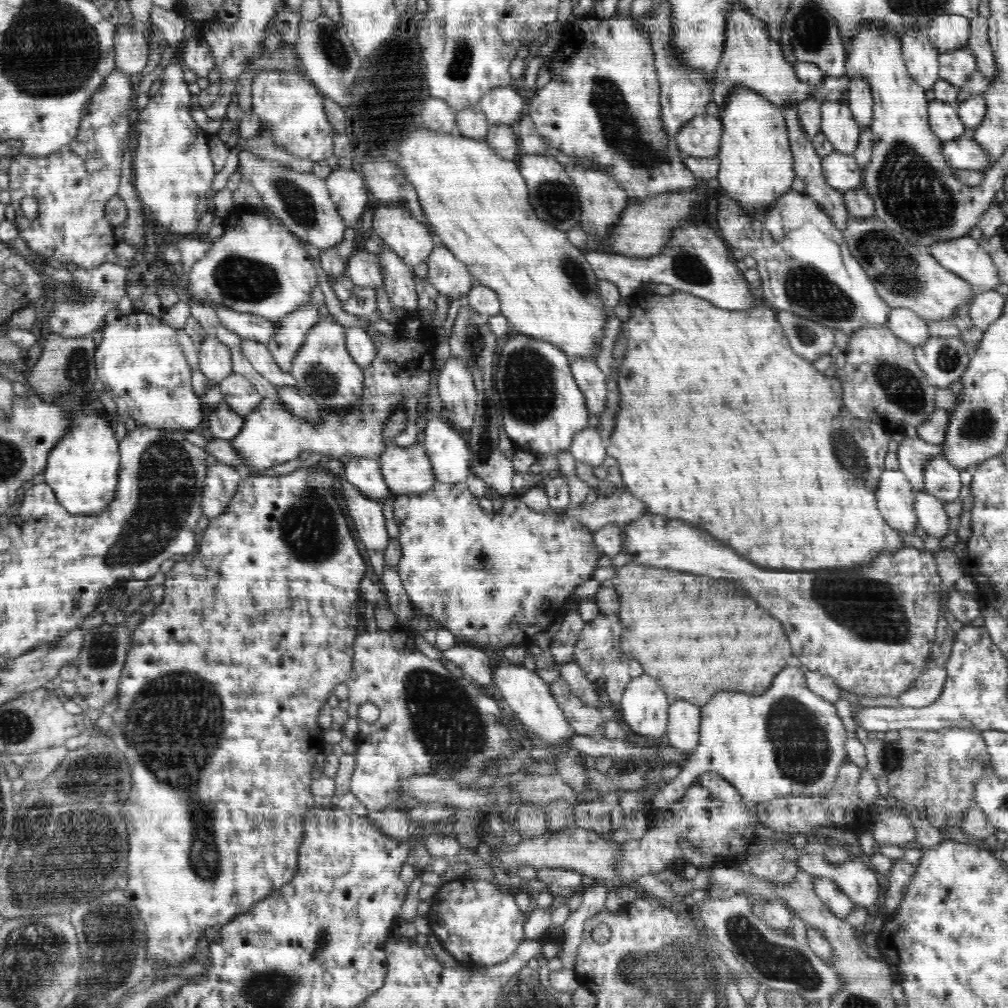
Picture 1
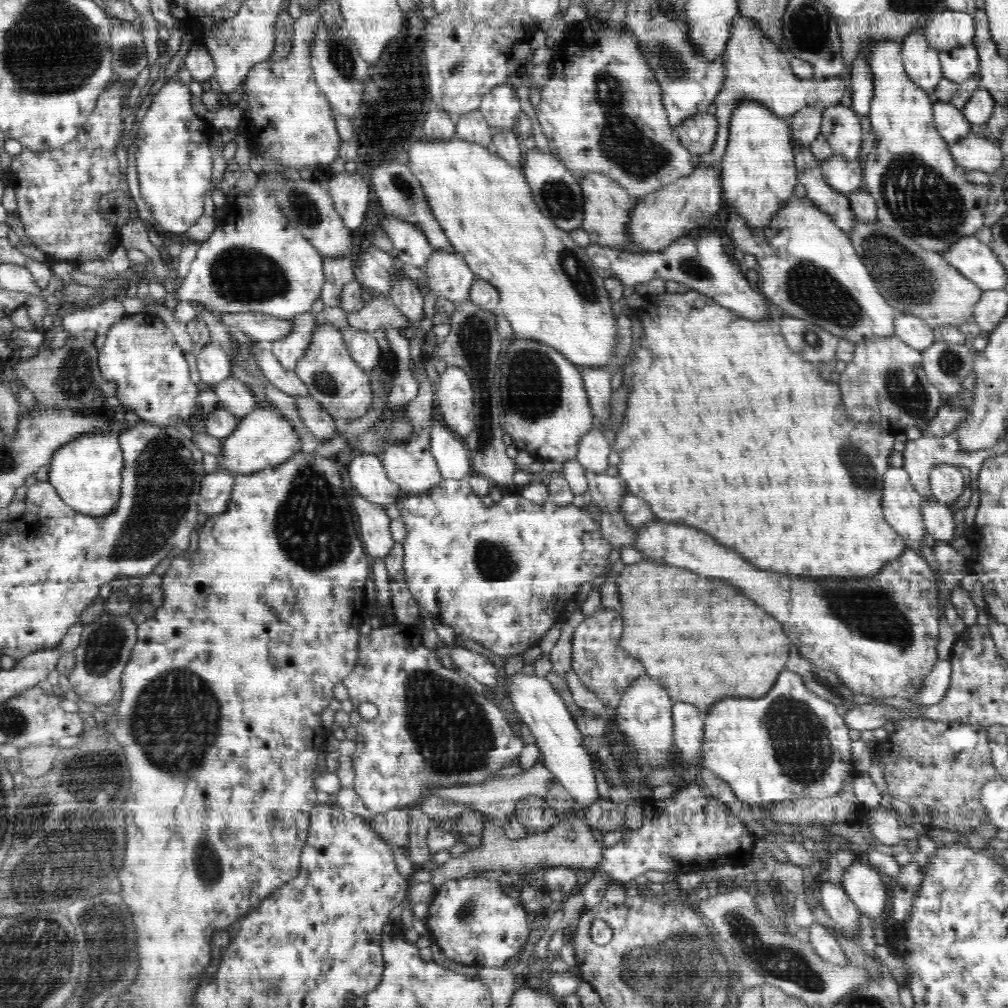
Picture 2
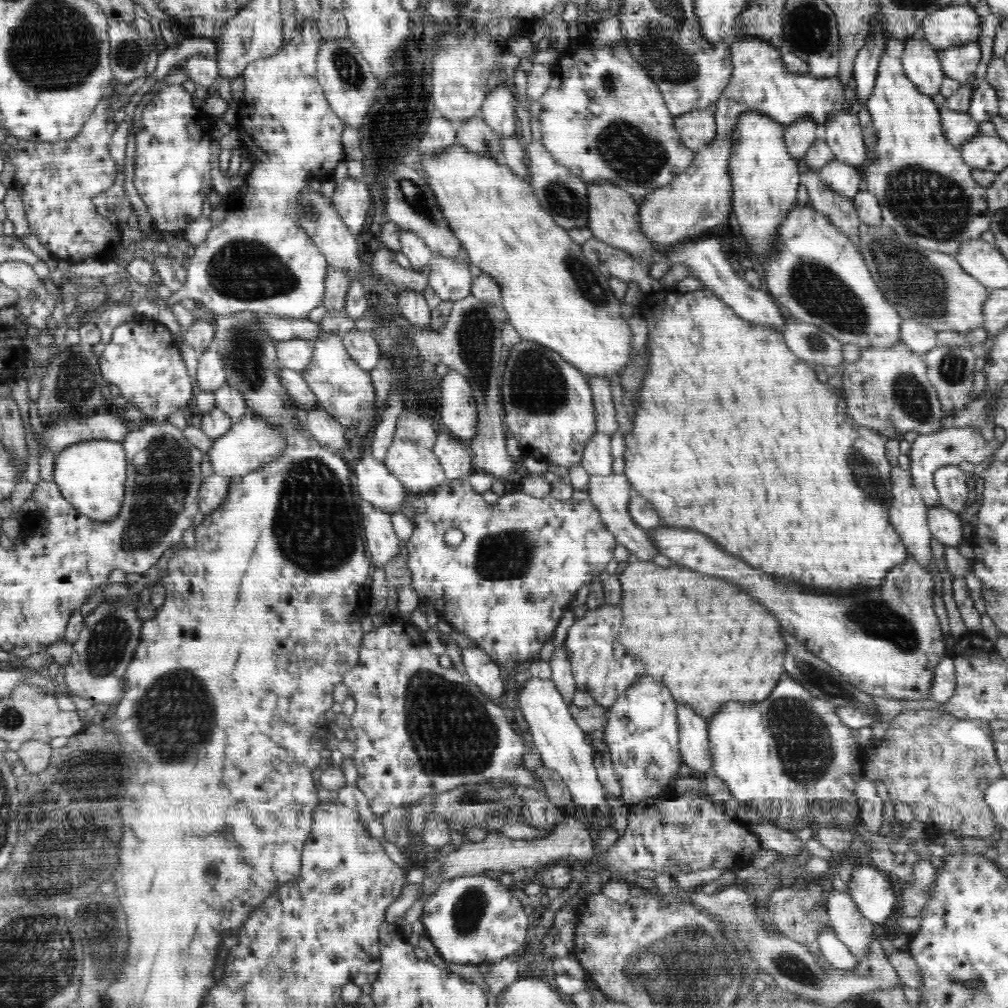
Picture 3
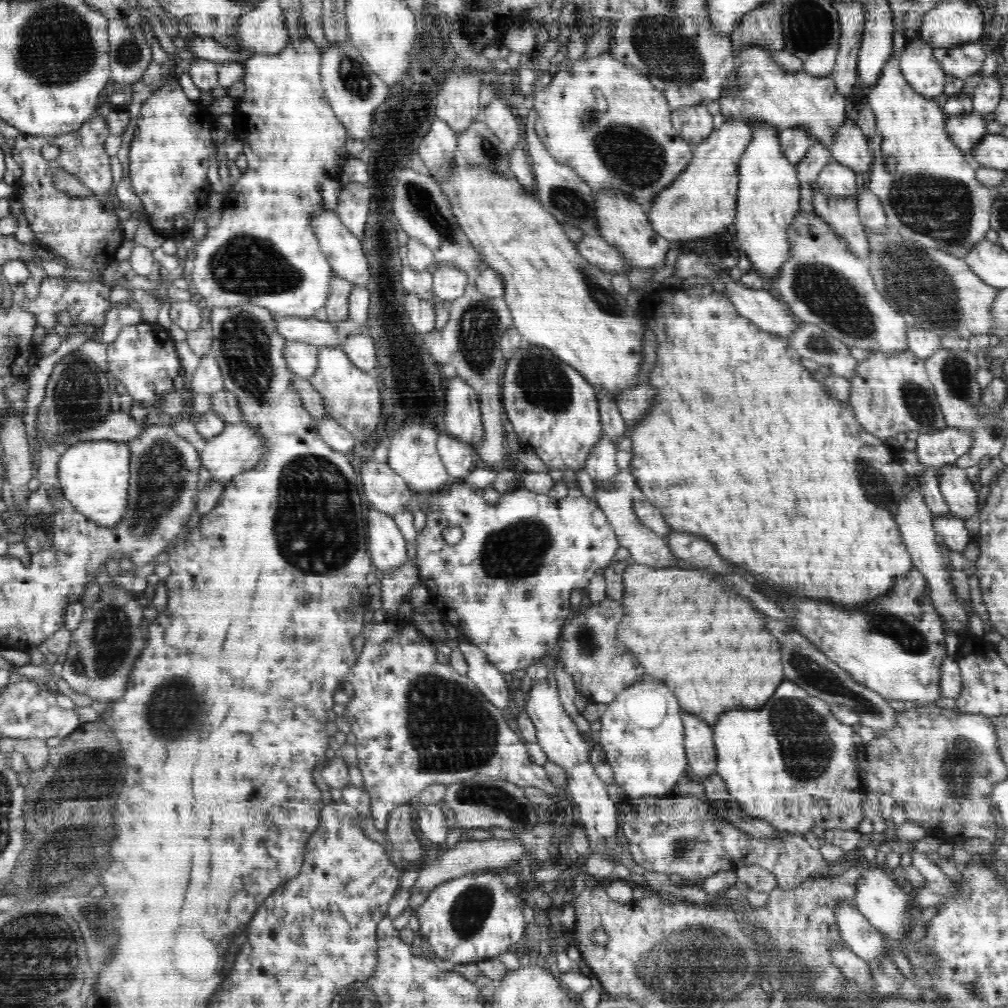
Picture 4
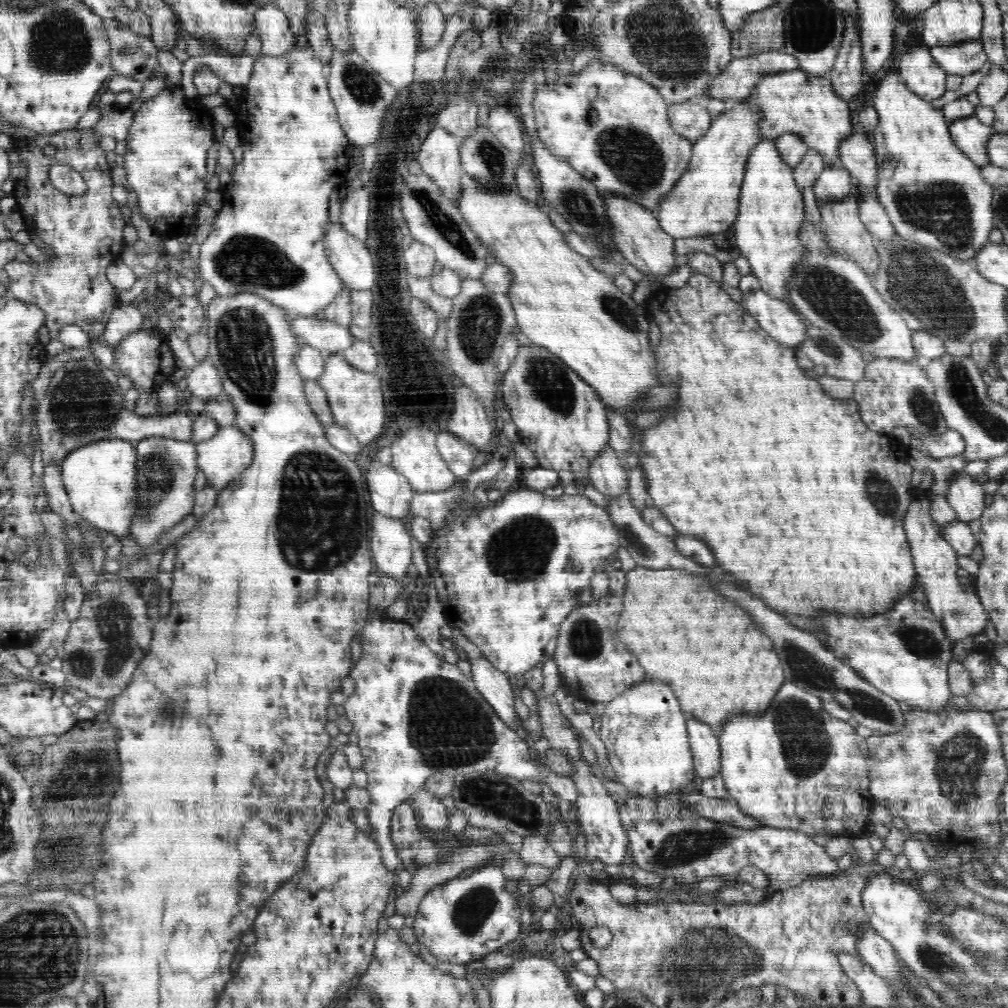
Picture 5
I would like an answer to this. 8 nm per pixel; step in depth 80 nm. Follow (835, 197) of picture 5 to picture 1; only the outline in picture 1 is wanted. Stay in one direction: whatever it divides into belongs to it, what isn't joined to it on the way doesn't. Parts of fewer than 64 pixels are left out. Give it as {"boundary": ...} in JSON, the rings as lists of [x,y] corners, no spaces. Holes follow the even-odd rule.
{"boundary":[[[834,151],[821,160],[821,165],[827,185],[835,190],[863,188],[863,170],[857,166],[853,155]]]}

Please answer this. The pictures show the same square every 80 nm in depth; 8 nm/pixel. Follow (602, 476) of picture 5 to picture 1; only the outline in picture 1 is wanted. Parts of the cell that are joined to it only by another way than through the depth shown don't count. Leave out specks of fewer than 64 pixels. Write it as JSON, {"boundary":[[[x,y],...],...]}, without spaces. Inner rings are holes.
{"boundary":[[[586,427],[574,435],[569,446],[572,456],[592,468],[602,465],[607,456],[605,440],[599,430],[594,427]]]}

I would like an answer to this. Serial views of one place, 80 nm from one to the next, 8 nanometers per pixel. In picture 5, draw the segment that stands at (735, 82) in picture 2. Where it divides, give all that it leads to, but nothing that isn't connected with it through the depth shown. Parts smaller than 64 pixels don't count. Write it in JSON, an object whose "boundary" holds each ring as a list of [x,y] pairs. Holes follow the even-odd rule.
{"boundary":[[[799,69],[796,73],[766,74],[757,82],[748,97],[727,102],[727,107],[734,108],[740,102],[760,111],[759,133],[762,138],[774,141],[785,132],[796,133],[809,149],[814,149],[822,155],[826,168],[839,166],[838,147],[853,131],[852,118],[848,102],[835,94],[827,78],[808,75]]]}

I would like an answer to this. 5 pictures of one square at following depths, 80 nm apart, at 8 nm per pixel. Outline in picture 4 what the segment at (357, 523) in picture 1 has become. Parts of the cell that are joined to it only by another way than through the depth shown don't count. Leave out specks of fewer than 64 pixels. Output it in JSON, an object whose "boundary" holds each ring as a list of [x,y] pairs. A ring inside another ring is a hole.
{"boundary":[[[372,505],[368,508],[368,553],[376,568],[382,572],[395,569],[404,562],[408,562],[412,555],[408,554],[408,542],[404,539],[397,528],[394,518],[374,509]]]}

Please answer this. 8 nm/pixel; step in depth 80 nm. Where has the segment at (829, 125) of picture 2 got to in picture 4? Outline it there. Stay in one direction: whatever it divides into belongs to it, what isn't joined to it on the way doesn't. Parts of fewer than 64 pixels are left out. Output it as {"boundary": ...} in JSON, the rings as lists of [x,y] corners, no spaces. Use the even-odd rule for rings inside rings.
{"boundary":[[[846,119],[846,122],[833,132],[833,139],[829,149],[838,163],[854,170],[858,175],[865,174],[872,168],[873,153],[868,146],[868,138],[863,135],[862,129],[852,120]]]}

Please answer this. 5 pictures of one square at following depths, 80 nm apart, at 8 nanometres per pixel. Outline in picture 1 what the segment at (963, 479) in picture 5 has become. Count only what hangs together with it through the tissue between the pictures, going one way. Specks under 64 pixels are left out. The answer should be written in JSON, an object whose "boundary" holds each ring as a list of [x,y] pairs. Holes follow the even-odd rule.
{"boundary":[[[930,457],[923,466],[924,488],[928,494],[952,502],[965,493],[960,481],[960,470],[944,457]]]}

